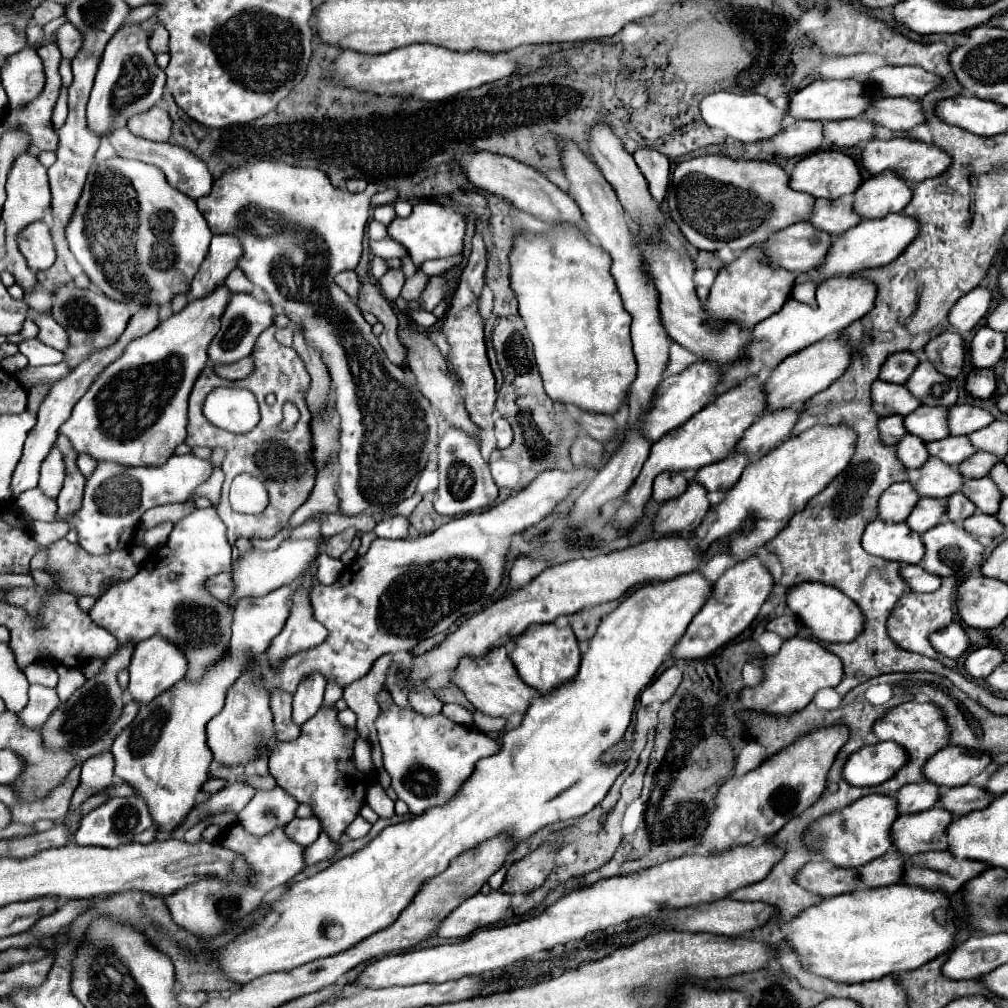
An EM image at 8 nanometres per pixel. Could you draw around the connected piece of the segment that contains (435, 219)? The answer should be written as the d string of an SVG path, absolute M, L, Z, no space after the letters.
M421 201L413 205L413 213L405 219L393 219L389 223L389 237L401 243L417 269L421 267L423 261L427 259L441 259L449 257L455 253L461 253L463 249L463 233L465 233L465 217L449 207L443 207L441 203L431 203L431 201Z

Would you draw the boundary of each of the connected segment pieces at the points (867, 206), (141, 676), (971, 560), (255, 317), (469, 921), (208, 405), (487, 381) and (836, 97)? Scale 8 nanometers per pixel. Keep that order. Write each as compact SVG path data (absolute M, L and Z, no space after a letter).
M883 173L883 177L869 177L855 191L853 209L863 219L881 219L881 217L887 217L889 213L903 211L907 201L911 201L911 187L903 185L903 181L899 181L899 177L891 177L891 173Z
M151 637L151 639L135 645L135 651L133 651L133 657L129 663L131 679L129 679L127 693L139 705L147 705L161 693L171 689L177 681L181 681L185 677L185 671L187 671L187 661L185 661L183 653L179 653L179 649L175 649L175 645L167 645L167 641L163 641L161 637Z
M943 521L943 523L931 527L929 531L925 531L921 535L921 541L925 545L925 555L919 565L933 575L965 577L983 563L983 545L975 537L971 537L963 527L959 527L951 521Z
M243 293L231 295L227 309L221 315L221 329L215 335L215 341L209 345L211 361L213 363L235 363L235 361L251 355L259 333L273 323L273 317L275 317L275 311L273 311L271 303L257 301L253 295L243 295Z
M491 891L489 895L477 893L453 909L439 925L439 937L467 937L477 929L497 923L511 907L511 895Z
M217 387L205 399L205 417L231 433L247 433L259 423L259 406L249 389Z
M475 235L473 237L473 251L471 251L469 261L467 261L467 265L459 277L459 283L457 283L457 289L453 293L451 305L447 309L445 323L443 323L441 331L447 339L447 343L451 345L449 359L451 359L453 367L461 379L465 409L467 409L471 421L479 429L493 429L493 409L495 409L495 401L497 401L497 389L495 389L495 377L493 377L493 371L489 367L489 359L485 353L483 319L479 317L479 311L477 311L479 295L481 295L481 289L485 285L483 273L485 273L485 245L483 245L481 237Z
M843 79L843 81L813 81L805 89L797 91L791 97L787 115L795 119L809 119L809 121L835 121L835 119L851 119L859 117L863 109L871 103L869 89L855 81L855 79Z

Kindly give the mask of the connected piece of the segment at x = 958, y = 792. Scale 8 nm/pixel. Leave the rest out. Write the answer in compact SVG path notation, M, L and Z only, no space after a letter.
M961 785L961 787L951 787L951 789L941 789L937 805L947 809L953 817L961 817L971 811L987 807L991 803L991 799L993 797L989 793L985 793L983 787Z

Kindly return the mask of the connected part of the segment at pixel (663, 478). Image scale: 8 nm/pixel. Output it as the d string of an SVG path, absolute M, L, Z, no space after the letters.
M661 473L653 485L653 499L657 503L671 501L673 497L683 495L687 489L687 479L683 473Z

